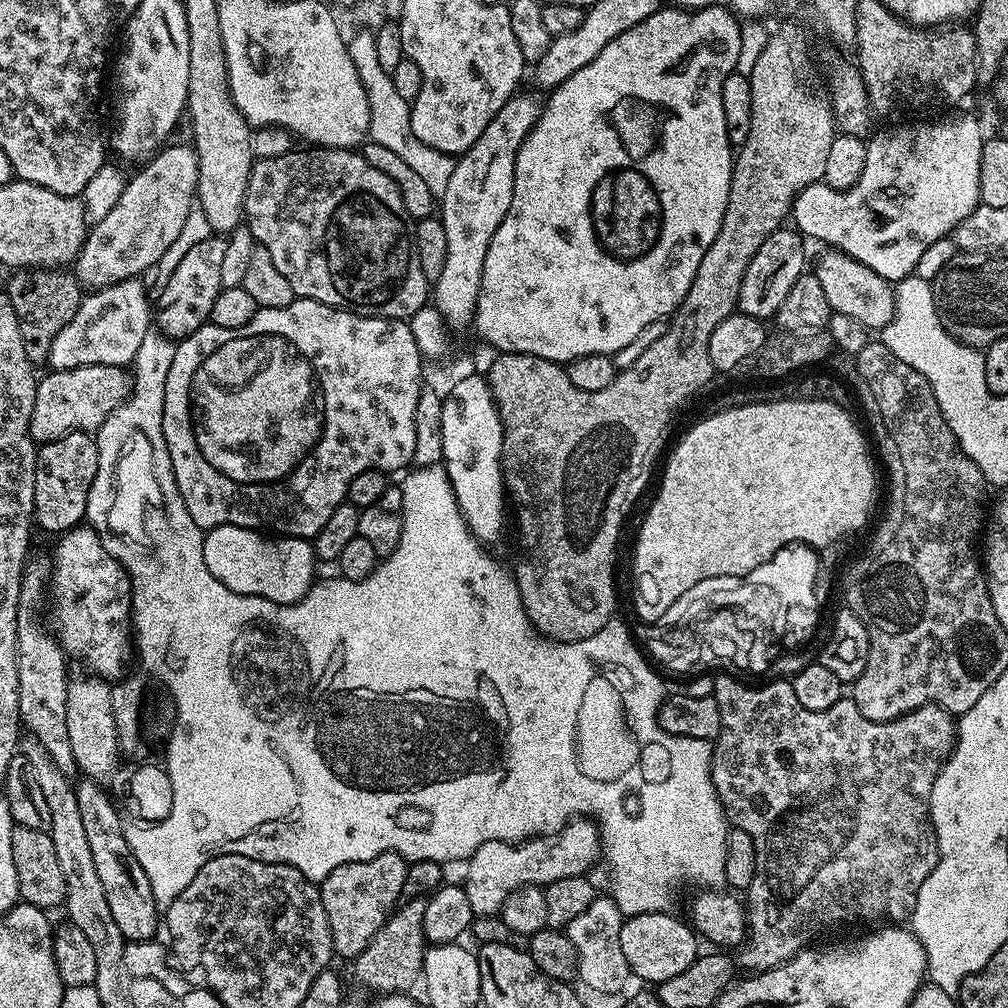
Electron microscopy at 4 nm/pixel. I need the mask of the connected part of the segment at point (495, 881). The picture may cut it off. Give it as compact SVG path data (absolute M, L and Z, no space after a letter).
M577 818L568 821L565 828L550 836L533 836L532 839L515 844L504 840L491 840L466 861L468 869L464 872L462 887L466 890L466 899L470 902L473 917L499 917L506 898L519 888L546 886L558 882L558 878L574 878L585 875L595 860L601 859L600 830L591 819Z

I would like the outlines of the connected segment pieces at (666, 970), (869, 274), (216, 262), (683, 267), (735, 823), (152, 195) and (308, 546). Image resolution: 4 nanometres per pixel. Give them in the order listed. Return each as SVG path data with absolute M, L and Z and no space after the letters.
M671 911L651 912L629 916L622 926L622 955L628 963L628 971L640 980L649 980L649 985L658 986L674 974L682 974L686 966L693 964L698 955L698 936L687 923L672 916Z
M830 250L819 260L814 268L814 275L821 283L833 311L850 315L869 330L882 330L892 321L896 309L895 289L891 281L874 273L868 266L862 265L844 252Z
M213 234L183 256L182 262L174 270L173 276L160 292L160 301L154 304L154 324L159 331L171 340L185 340L204 324L209 323L214 310L214 298L218 298L222 280L222 258L226 255L226 239Z
M719 3L697 12L686 12L683 8L662 6L657 12L650 14L650 18L638 22L638 26L630 26L630 30L626 30L626 34L618 34L618 38L614 38L614 42L608 43L603 48L602 54L598 54L598 58L594 58L594 62L586 62L586 66L582 66L582 70L570 74L570 78L566 78L566 82L562 82L556 88L551 89L549 96L552 97L546 100L546 103L541 107L538 122L530 130L530 134L518 150L518 158L514 162L514 194L510 198L510 210L506 210L506 218L502 218L498 230L494 230L494 238L490 238L490 250L486 250L486 262L482 266L482 282L478 290L476 315L474 317L474 329L476 328L477 334L480 335L479 339L483 343L492 344L499 353L521 352L522 354L553 360L555 364L564 366L570 360L577 360L590 354L612 356L613 353L622 350L624 346L634 341L634 338L637 338L642 330L646 330L646 326L650 326L650 322L668 320L675 313L690 290L690 282L694 282L694 274L698 274L698 262L702 262L702 254L706 254L706 250L710 250L710 246L722 226L722 214L726 214L726 202L728 201L730 182L732 181L734 146L726 134L726 118L722 114L722 82L726 82L729 74L736 71L738 54L742 50L741 27L741 21L736 13L731 8L721 6Z
M720 676L713 682L710 692L715 696L718 710L722 714L720 732L711 745L712 785L721 806L724 807L724 815L728 817L729 825L738 830L746 830L756 851L756 873L746 890L748 934L738 952L739 967L741 964L744 968L752 968L748 970L753 973L769 972L771 968L786 963L804 951L815 941L812 939L819 932L828 932L831 928L842 927L843 924L876 926L881 922L891 922L900 926L911 921L912 911L918 902L918 890L922 890L922 882L930 877L940 857L935 830L929 820L929 804L935 778L956 743L957 721L953 713L938 707L937 704L927 704L893 720L870 722L870 718L862 718L862 710L858 710L858 706L850 698L841 698L834 702L830 710L806 710L806 706L798 702L798 697L794 695L792 685L787 679L764 684L761 688L751 688L732 676Z
M169 143L160 149L143 165L141 172L131 174L122 196L111 207L110 212L100 221L91 225L84 245L74 261L74 275L81 289L95 290L108 288L123 280L143 277L143 272L155 269L156 263L174 243L174 238L181 234L186 225L187 215L194 211L197 203L196 187L198 186L198 158L191 143Z
M227 524L226 526L207 529L204 532L202 558L206 562L206 570L210 570L210 574L214 574L214 578L218 578L218 582L222 582L222 586L226 586L233 593L266 598L275 604L296 604L302 597L308 595L317 579L316 550L313 541L303 536L265 534L254 528Z

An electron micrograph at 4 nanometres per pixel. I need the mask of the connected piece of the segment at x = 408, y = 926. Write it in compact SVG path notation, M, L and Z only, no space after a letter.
M426 899L404 900L374 934L370 946L362 950L354 961L356 980L375 994L404 994L408 988L417 987L424 966L426 941L422 930L422 918L426 915Z

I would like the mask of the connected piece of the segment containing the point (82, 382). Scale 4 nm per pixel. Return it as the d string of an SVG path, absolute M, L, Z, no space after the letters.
M82 366L49 373L49 376L39 377L34 414L30 414L30 434L37 445L47 444L67 432L95 433L104 425L108 415L130 396L130 376L124 368Z

